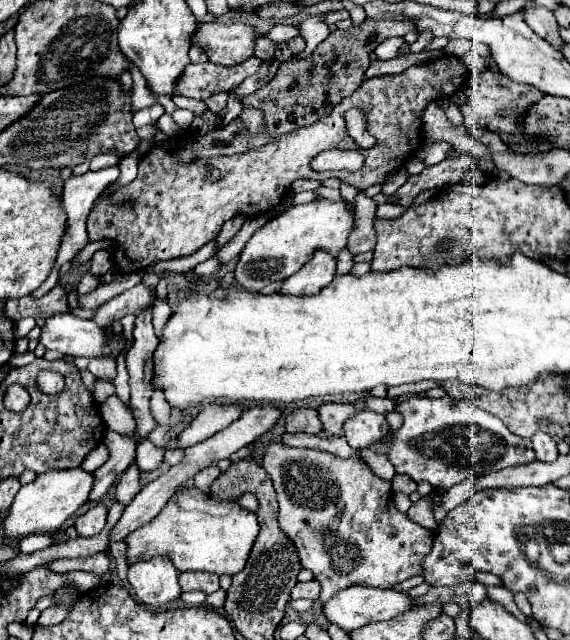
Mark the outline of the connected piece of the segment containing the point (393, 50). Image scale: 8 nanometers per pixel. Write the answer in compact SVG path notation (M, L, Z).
M393 37L393 39L385 39L385 43L379 43L379 47L375 47L375 55L377 59L391 59L397 55L397 49L403 45L403 37Z

